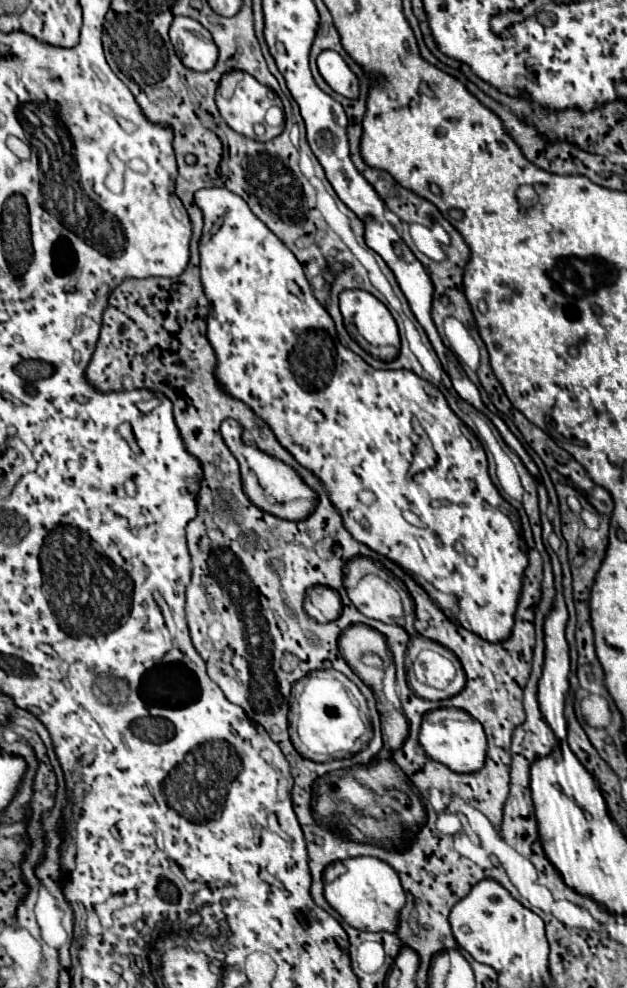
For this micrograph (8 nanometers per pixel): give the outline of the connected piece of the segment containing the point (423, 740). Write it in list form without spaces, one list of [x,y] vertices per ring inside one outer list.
[[[424,718],[418,740],[430,758],[446,764],[454,772],[476,772],[484,766],[486,750],[488,750],[486,734],[482,730],[482,724],[478,724],[476,720],[472,720],[472,722],[444,720],[444,722],[432,724],[432,722],[428,722],[428,718]]]

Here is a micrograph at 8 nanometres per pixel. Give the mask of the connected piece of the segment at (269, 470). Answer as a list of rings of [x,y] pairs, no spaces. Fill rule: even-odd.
[[[232,418],[224,420],[220,426],[220,432],[230,452],[232,452],[234,458],[238,460],[242,476],[246,476],[246,474],[252,470],[252,472],[258,476],[260,486],[264,488],[264,494],[266,494],[266,498],[268,498],[270,504],[282,504],[282,502],[292,502],[292,500],[300,500],[300,498],[304,498],[304,500],[316,500],[316,498],[318,498],[316,490],[310,488],[310,486],[302,480],[302,476],[300,476],[292,466],[288,466],[286,462],[282,462],[282,460],[278,460],[278,458],[274,458],[274,456],[270,456],[270,454],[262,454],[262,450],[258,450],[256,446],[244,442],[244,440],[242,440],[242,426],[240,426],[238,420]],[[235,422],[236,426],[238,426],[238,430],[235,429]]]

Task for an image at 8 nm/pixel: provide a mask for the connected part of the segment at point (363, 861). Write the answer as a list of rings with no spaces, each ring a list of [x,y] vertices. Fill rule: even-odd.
[[[360,856],[344,862],[348,868],[344,876],[334,880],[334,884],[324,886],[324,896],[328,904],[354,928],[368,932],[392,932],[398,926],[398,912],[406,904],[406,894],[400,886],[400,878],[394,868],[378,858]]]

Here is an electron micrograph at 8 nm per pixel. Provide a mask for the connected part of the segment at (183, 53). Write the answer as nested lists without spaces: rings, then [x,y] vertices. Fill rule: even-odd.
[[[176,16],[170,26],[170,42],[180,60],[196,72],[212,70],[218,60],[218,46],[212,34],[194,18]]]

